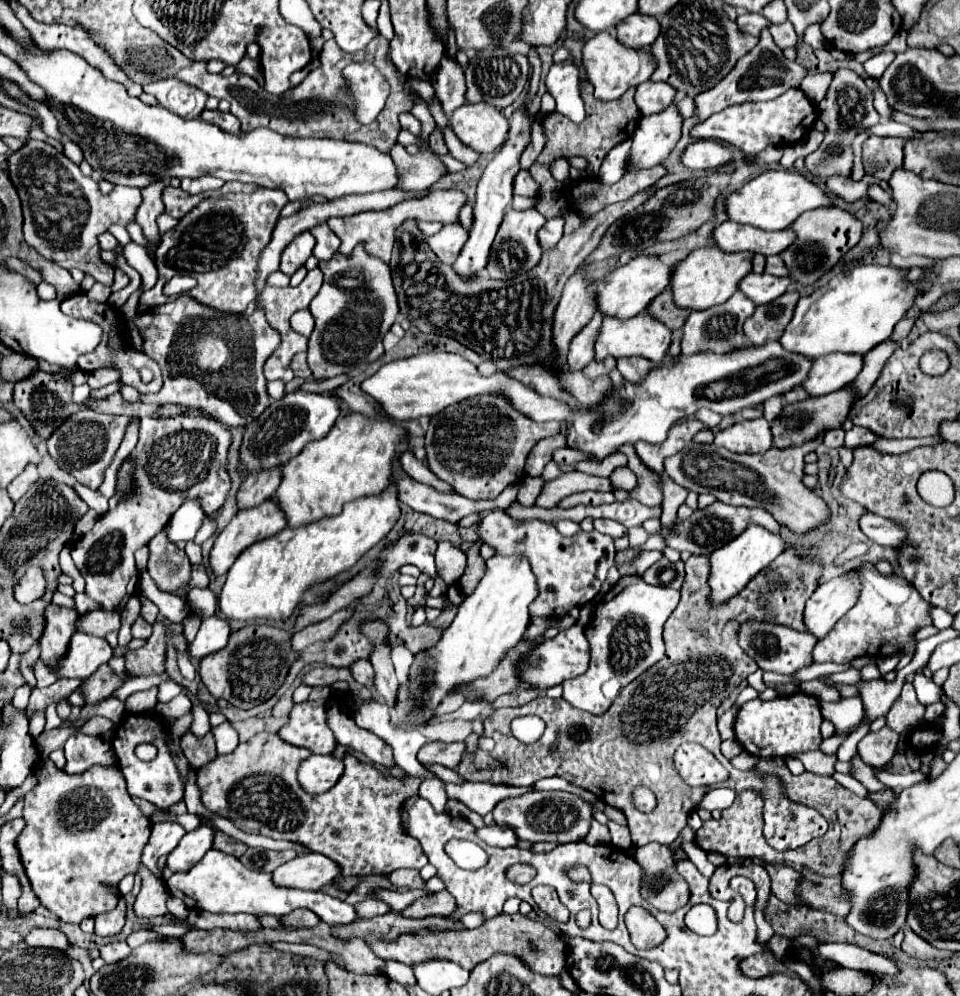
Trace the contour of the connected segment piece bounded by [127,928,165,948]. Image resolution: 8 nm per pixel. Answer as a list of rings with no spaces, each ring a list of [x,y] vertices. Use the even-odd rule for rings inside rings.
[[[141,928],[141,930],[137,930],[137,932],[133,932],[133,934],[127,936],[127,944],[129,944],[131,948],[137,948],[137,946],[141,946],[141,944],[145,944],[145,942],[155,942],[155,940],[163,940],[163,938],[165,938],[165,936],[159,934],[159,932],[153,932],[153,930],[149,930],[149,928]]]

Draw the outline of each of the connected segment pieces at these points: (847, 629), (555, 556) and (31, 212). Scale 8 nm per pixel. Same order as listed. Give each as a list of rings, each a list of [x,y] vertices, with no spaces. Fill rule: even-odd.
[[[871,562],[855,568],[861,582],[861,592],[855,606],[835,624],[835,628],[817,642],[813,650],[815,662],[849,664],[859,656],[911,656],[915,652],[915,634],[923,626],[931,626],[931,606],[921,594],[897,574],[881,574]]]
[[[505,510],[487,512],[477,524],[477,534],[483,544],[491,546],[495,554],[511,556],[523,554],[539,584],[539,594],[529,606],[531,616],[543,618],[563,618],[571,608],[591,602],[607,578],[607,570],[615,564],[615,546],[613,538],[593,532],[579,530],[573,536],[563,536],[555,524],[545,520],[517,520],[511,518]],[[559,612],[559,614],[553,614]]]
[[[27,140],[17,152],[9,154],[7,172],[21,198],[23,216],[25,216],[25,226],[23,226],[25,242],[31,248],[35,248],[43,258],[57,262],[59,266],[63,266],[67,270],[79,268],[85,274],[93,276],[97,282],[111,286],[113,278],[109,278],[109,264],[105,264],[101,260],[101,246],[99,246],[97,236],[101,232],[107,232],[109,226],[113,226],[113,224],[127,226],[131,222],[135,222],[135,210],[139,208],[139,188],[115,186],[115,190],[111,194],[101,194],[99,184],[93,178],[83,176],[79,166],[71,164],[63,152],[55,150],[51,144],[47,144],[43,140]]]

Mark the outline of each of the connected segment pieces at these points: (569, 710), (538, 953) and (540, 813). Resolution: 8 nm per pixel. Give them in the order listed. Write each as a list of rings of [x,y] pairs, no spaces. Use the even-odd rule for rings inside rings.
[[[783,552],[747,584],[743,594],[731,598],[719,608],[711,608],[707,604],[707,576],[707,556],[691,556],[685,562],[681,600],[677,610],[671,612],[665,622],[665,658],[625,686],[605,714],[593,716],[571,706],[563,698],[553,700],[547,696],[539,696],[519,708],[493,710],[483,722],[483,736],[491,736],[495,740],[495,748],[489,754],[481,750],[467,752],[461,766],[457,766],[457,774],[461,774],[467,782],[487,782],[489,778],[489,782],[505,786],[531,786],[539,778],[559,776],[583,790],[589,790],[609,806],[623,810],[633,846],[649,842],[671,844],[687,824],[689,814],[711,790],[687,786],[673,768],[671,756],[679,744],[697,742],[713,752],[713,756],[729,770],[729,780],[723,782],[725,788],[735,792],[755,790],[761,794],[765,802],[765,840],[771,848],[785,852],[823,836],[827,832],[827,820],[817,810],[791,802],[779,778],[773,774],[759,774],[759,770],[741,772],[731,766],[719,750],[721,736],[717,732],[715,716],[723,698],[727,698],[751,672],[757,670],[757,662],[739,646],[739,626],[747,620],[769,620],[771,624],[803,632],[805,624],[801,622],[801,612],[807,598],[817,588],[819,566],[801,562],[793,552]],[[525,714],[537,714],[547,724],[543,738],[535,744],[523,744],[511,734],[509,722]],[[555,738],[559,746],[553,750],[551,744]],[[639,784],[649,786],[657,796],[659,804],[651,814],[635,812],[631,804],[629,794],[633,786]]]
[[[499,914],[485,922],[475,930],[421,930],[419,934],[399,934],[395,942],[375,942],[371,934],[367,934],[367,942],[371,952],[379,958],[393,958],[403,964],[427,962],[431,958],[447,958],[451,962],[461,964],[463,968],[471,970],[475,964],[487,960],[495,952],[519,954],[536,973],[546,976],[559,975],[566,970],[566,953],[563,942],[557,934],[543,926],[541,922],[533,922],[523,914]]]
[[[527,792],[517,798],[501,800],[495,806],[495,822],[499,826],[509,826],[519,840],[567,844],[585,840],[595,812],[605,812],[605,804],[591,804],[571,792]]]

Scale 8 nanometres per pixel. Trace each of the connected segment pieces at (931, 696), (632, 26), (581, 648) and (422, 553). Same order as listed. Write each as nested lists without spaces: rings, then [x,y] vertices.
[[[915,674],[913,686],[915,686],[915,692],[917,692],[917,700],[919,700],[921,704],[939,702],[939,692],[941,692],[941,688],[939,688],[931,678],[927,678],[925,674]]]
[[[635,12],[625,18],[615,30],[615,36],[623,46],[633,50],[645,50],[659,36],[659,22],[655,18],[641,16]]]
[[[575,624],[575,626],[567,628],[567,630],[561,630],[555,638],[545,640],[535,650],[531,650],[525,656],[525,660],[521,662],[521,676],[531,686],[549,688],[549,686],[565,682],[567,678],[575,678],[575,676],[583,674],[587,670],[587,666],[589,666],[589,658],[591,658],[589,642],[587,642],[585,634],[581,632],[581,626]]]
[[[407,534],[379,554],[379,576],[391,576],[403,564],[415,564],[423,574],[437,578],[437,542],[421,534]]]

